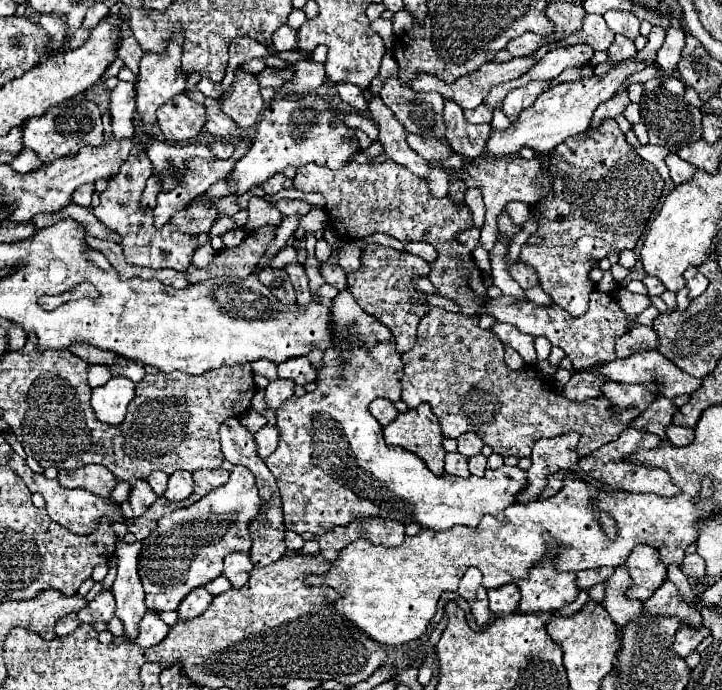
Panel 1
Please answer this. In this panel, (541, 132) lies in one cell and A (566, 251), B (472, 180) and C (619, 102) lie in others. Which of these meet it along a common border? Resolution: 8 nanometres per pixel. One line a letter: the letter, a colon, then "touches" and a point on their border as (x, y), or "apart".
A: touches (562, 142)
B: touches (499, 156)
C: touches (597, 107)

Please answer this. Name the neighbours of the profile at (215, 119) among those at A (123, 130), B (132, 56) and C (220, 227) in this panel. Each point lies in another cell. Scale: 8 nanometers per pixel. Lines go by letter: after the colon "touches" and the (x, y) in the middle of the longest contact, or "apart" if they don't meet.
A: apart
B: apart
C: apart

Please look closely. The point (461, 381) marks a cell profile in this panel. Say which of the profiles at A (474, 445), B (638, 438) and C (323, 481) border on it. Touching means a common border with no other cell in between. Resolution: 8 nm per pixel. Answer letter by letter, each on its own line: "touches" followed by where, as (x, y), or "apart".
A: touches (472, 431)
B: touches (605, 443)
C: touches (402, 376)

